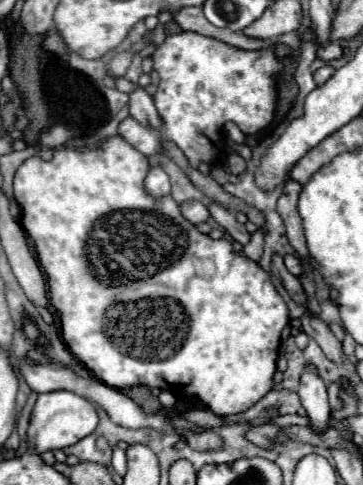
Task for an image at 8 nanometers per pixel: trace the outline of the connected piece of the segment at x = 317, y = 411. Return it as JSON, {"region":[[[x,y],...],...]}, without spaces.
{"region":[[[307,367],[301,375],[301,385],[297,393],[305,409],[305,417],[309,419],[309,427],[317,433],[325,433],[329,429],[331,409],[327,401],[327,387],[313,367]]]}

